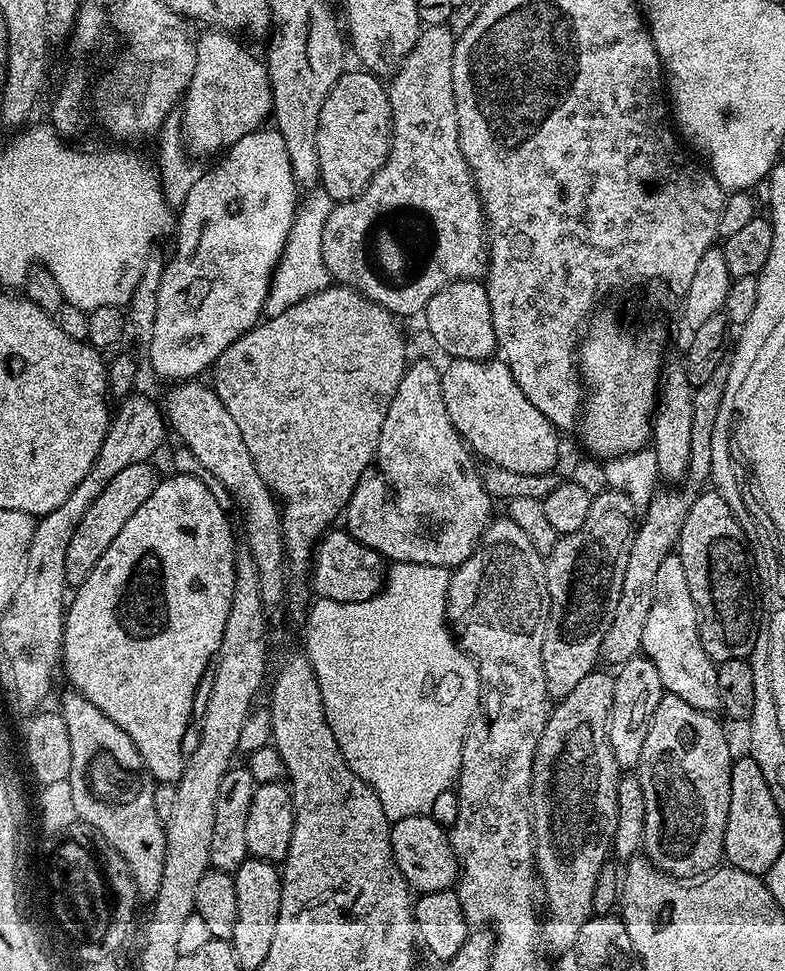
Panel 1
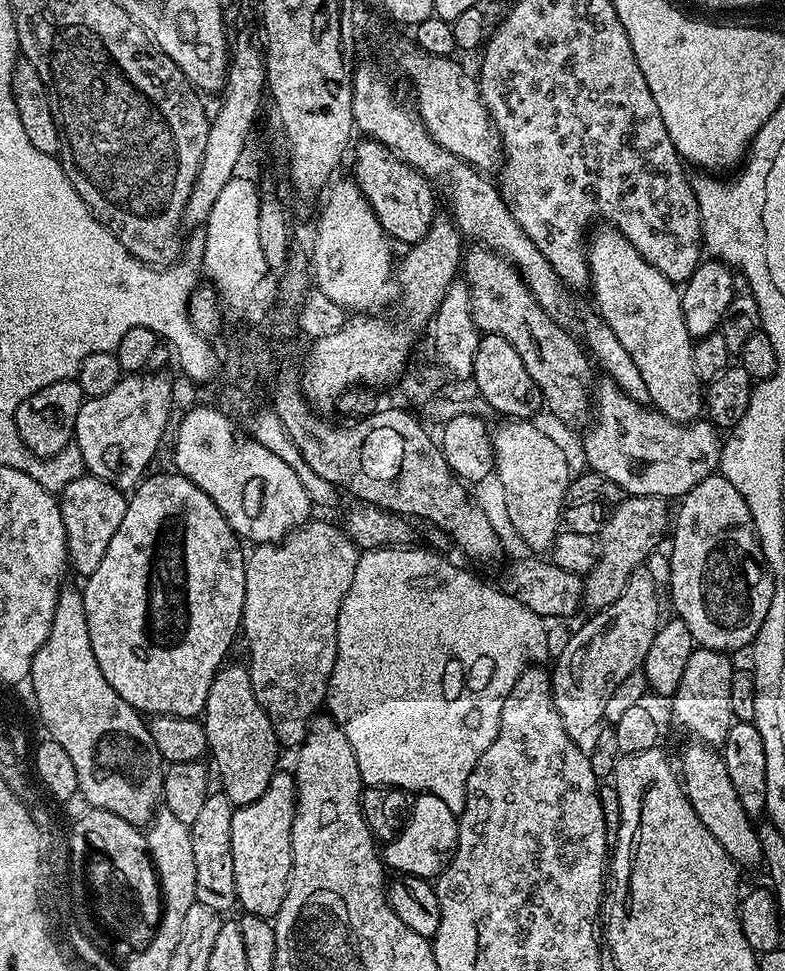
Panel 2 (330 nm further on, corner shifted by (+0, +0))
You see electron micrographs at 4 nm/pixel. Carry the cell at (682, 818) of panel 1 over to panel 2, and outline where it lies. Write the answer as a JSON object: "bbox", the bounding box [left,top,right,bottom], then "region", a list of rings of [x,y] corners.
{"bbox":[671,647,734,746],"region":[[[693,647],[690,658],[686,662],[686,670],[682,670],[682,682],[678,682],[678,690],[671,697],[672,716],[676,724],[684,732],[689,732],[689,737],[695,738],[699,743],[709,746],[722,746],[726,742],[726,734],[730,734],[730,726],[734,722],[732,707],[730,706],[730,682],[734,665],[729,657],[722,652],[715,652],[709,648]]]}

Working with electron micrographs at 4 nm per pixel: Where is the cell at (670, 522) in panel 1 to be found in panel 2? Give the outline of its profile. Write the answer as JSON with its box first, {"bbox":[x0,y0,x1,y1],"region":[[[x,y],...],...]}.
{"bbox":[551,570,660,738],"region":[[[638,570],[629,578],[626,590],[613,604],[589,615],[592,617],[561,646],[556,665],[551,665],[554,706],[566,734],[574,738],[581,738],[593,727],[592,732],[604,720],[606,698],[629,674],[641,671],[646,650],[650,650],[650,642],[660,629],[660,592],[655,578],[644,571]]]}

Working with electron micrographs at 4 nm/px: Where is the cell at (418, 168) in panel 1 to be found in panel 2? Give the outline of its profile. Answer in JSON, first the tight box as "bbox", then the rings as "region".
{"bbox":[462,246,592,424],"region":[[[472,246],[462,256],[462,280],[468,286],[476,327],[481,333],[493,332],[506,338],[518,350],[518,358],[522,358],[526,374],[534,378],[546,408],[564,424],[576,424],[587,412],[589,415],[588,387],[592,384],[589,357],[580,341],[538,306],[516,265],[487,246]]]}

